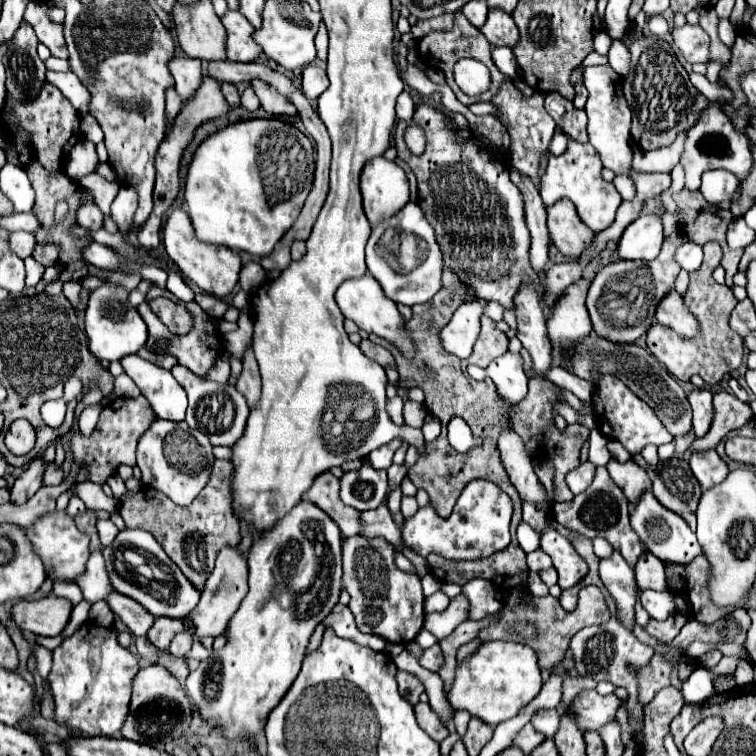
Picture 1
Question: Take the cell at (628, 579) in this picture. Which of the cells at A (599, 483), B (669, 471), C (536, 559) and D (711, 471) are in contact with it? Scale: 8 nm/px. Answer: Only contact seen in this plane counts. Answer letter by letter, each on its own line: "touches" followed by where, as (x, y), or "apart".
A: touches (624, 558)
B: apart
C: apart
D: apart

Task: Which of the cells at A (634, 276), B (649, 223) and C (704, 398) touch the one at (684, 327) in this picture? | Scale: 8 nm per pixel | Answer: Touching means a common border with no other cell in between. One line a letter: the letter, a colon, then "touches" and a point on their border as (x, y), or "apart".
A: touches (659, 302)
B: apart
C: apart

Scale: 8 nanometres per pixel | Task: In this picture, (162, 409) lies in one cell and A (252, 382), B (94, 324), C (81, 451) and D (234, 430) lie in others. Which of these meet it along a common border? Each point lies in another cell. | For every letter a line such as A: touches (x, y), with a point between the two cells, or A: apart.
A: apart
B: touches (127, 354)
C: touches (149, 405)
D: touches (184, 389)

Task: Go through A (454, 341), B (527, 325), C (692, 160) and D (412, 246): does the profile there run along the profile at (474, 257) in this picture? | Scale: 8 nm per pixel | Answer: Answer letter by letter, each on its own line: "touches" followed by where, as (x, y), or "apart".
A: touches (482, 298)
B: touches (520, 288)
C: apart
D: touches (435, 236)

